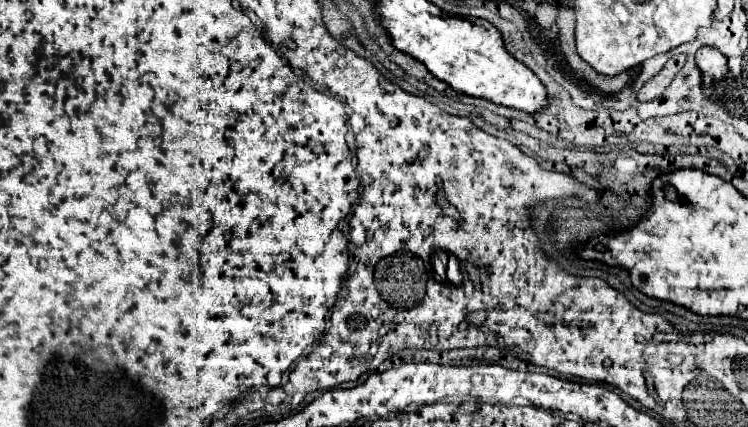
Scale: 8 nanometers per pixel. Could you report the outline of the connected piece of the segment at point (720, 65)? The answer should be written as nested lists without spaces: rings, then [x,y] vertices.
[[[703,46],[697,50],[697,66],[701,72],[707,72],[711,78],[723,78],[729,68],[727,68],[727,58],[713,46]]]

